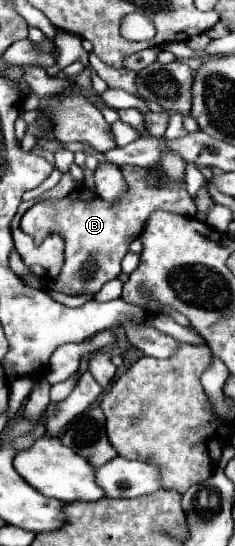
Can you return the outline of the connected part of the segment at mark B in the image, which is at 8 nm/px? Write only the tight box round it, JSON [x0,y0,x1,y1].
[22,165,196,295]

